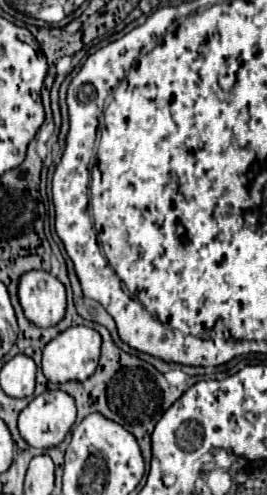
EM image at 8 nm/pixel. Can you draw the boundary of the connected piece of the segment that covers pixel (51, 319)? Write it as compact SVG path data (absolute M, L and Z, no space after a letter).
M29 271L21 277L19 301L25 317L37 327L53 327L65 317L65 287L55 275L45 271Z

